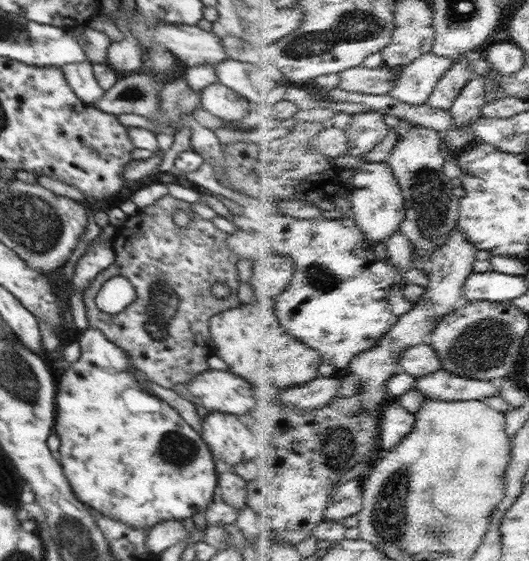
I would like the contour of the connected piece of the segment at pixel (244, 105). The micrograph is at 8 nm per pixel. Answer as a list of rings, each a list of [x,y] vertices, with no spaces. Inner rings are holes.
[[[220,82],[201,91],[200,107],[220,117],[226,124],[241,121],[251,113],[253,106],[245,97]]]

